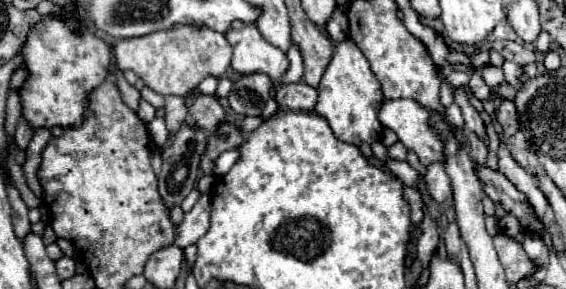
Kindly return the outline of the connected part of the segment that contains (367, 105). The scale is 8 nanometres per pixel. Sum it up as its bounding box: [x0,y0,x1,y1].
[314,40,384,146]

